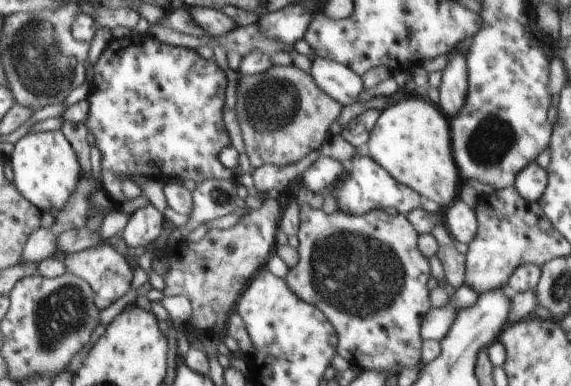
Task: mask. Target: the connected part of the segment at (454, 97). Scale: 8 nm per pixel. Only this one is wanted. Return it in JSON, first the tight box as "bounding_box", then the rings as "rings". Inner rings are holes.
{"bounding_box":[438,54,469,119],"rings":[[[454,54],[442,72],[442,83],[438,88],[439,104],[441,111],[449,119],[453,119],[458,116],[467,99],[469,80],[467,79],[466,57]]]}

